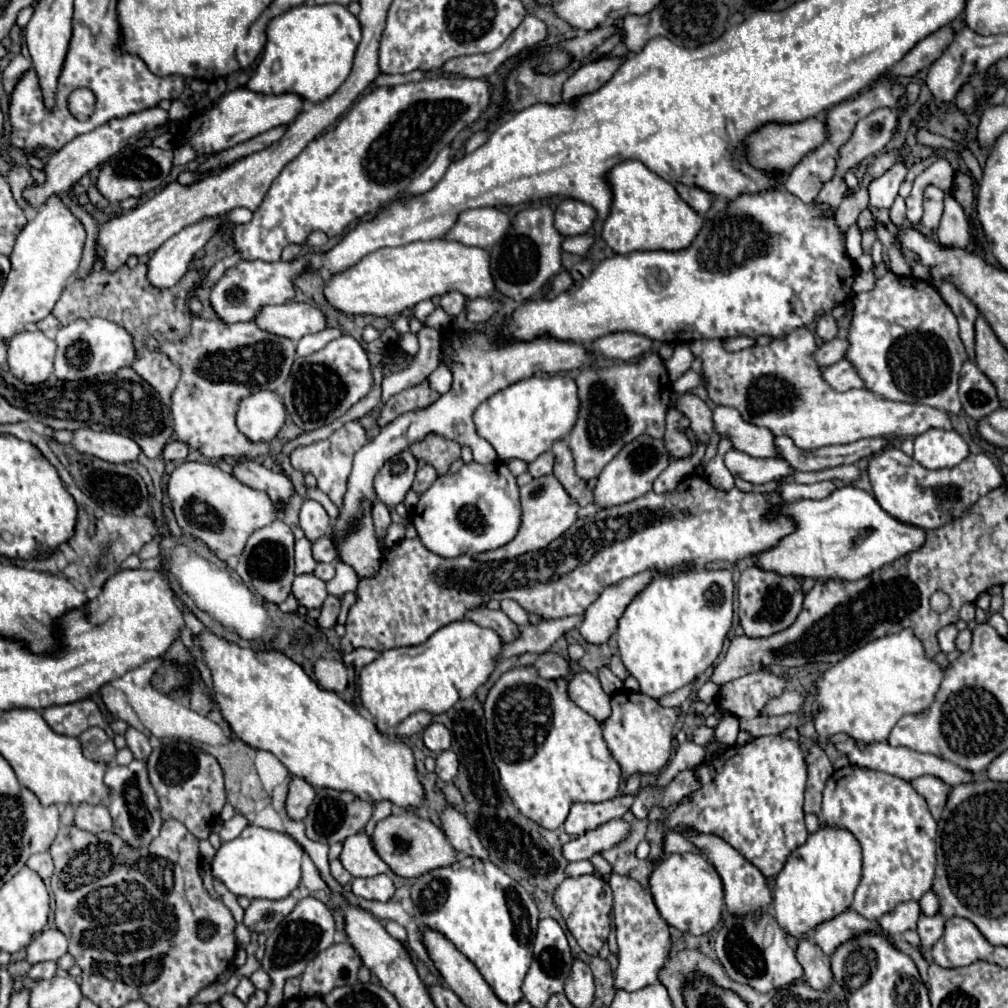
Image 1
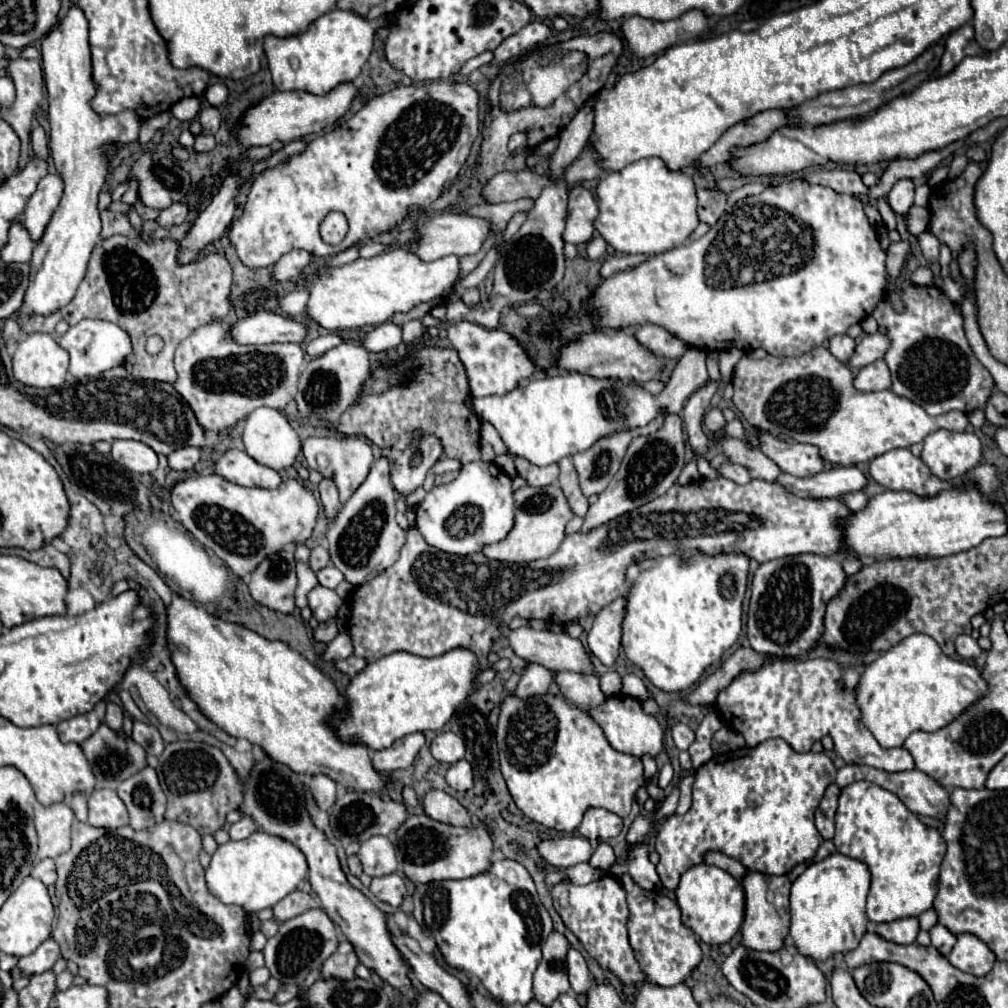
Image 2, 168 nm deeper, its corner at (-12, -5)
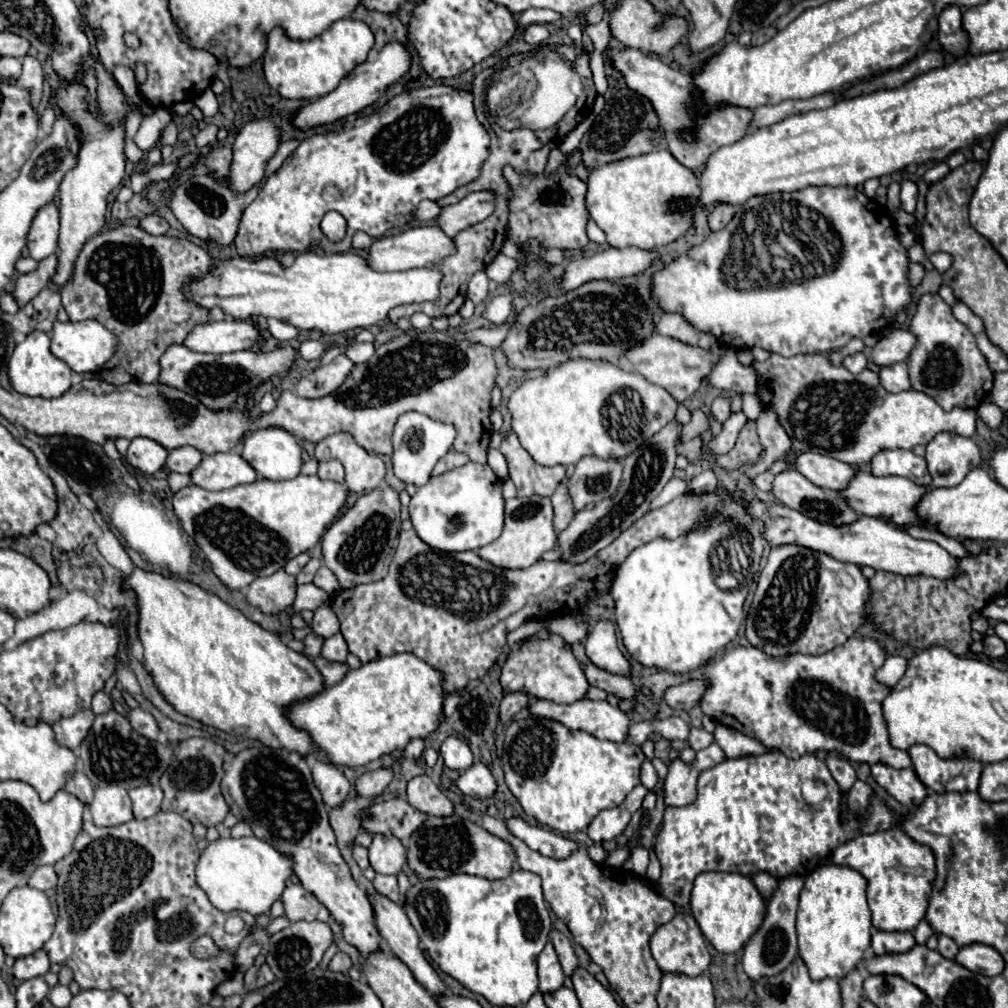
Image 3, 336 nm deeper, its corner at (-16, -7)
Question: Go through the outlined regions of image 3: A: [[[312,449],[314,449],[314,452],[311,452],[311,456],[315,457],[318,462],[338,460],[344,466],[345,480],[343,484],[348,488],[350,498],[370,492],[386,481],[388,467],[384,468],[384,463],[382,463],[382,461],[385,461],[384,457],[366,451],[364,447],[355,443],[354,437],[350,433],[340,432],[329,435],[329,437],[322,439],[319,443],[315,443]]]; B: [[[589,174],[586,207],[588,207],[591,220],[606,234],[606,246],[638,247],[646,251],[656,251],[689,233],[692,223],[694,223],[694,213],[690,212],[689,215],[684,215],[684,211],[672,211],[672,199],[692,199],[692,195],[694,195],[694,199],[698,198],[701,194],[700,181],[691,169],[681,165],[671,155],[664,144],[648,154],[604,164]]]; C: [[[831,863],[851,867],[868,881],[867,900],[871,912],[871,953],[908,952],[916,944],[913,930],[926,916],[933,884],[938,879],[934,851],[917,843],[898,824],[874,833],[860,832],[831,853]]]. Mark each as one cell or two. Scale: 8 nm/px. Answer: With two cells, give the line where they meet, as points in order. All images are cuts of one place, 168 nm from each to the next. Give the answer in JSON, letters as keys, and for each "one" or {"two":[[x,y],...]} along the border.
{"A":"one","B":"one","C":{"two":[[873,928],[909,930],[912,932]]}}

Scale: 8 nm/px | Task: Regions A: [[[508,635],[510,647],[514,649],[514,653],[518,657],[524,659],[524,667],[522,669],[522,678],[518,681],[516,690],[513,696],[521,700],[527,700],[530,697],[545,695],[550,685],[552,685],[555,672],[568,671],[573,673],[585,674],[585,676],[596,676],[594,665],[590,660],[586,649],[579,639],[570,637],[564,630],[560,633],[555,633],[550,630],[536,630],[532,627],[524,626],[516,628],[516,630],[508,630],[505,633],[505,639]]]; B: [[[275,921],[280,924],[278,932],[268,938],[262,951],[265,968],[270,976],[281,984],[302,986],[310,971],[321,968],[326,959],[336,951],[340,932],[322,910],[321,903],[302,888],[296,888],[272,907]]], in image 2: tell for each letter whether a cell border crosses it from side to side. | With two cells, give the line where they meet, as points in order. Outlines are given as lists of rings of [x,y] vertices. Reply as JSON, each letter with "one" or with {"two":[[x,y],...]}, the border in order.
{"A":{"two":[[526,664],[535,662],[543,665],[553,673]]},"B":{"two":[[320,908],[310,908],[284,920],[280,924]]}}

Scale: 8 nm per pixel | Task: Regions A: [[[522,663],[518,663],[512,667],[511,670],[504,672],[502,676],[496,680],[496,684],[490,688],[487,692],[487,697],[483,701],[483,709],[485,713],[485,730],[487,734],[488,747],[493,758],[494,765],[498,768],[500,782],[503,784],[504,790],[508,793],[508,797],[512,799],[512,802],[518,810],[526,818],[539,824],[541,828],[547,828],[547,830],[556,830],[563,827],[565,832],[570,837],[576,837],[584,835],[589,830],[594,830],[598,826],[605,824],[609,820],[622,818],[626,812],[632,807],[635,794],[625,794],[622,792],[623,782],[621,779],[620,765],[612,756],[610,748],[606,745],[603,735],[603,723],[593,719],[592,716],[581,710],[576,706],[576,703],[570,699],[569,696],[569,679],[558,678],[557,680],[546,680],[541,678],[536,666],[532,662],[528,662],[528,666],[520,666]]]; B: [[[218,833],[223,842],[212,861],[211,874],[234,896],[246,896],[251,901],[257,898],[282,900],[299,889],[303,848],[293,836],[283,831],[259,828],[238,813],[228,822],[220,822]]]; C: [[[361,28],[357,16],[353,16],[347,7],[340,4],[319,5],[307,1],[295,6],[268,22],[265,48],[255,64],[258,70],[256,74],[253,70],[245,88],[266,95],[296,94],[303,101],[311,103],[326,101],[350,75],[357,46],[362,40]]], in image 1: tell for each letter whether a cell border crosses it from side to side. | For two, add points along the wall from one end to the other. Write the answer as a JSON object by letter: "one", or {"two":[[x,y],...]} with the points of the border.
{"A":{"two":[[621,791],[619,794],[603,801],[576,801],[569,808],[563,826]]},"B":{"two":[[250,824],[234,839],[223,841]]},"C":"one"}

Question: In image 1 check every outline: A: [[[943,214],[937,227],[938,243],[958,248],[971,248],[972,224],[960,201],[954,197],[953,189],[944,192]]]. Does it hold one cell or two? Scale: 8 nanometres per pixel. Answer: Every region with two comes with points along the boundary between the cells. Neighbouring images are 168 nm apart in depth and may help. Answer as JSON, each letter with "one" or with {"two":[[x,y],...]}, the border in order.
{"A":"one"}

